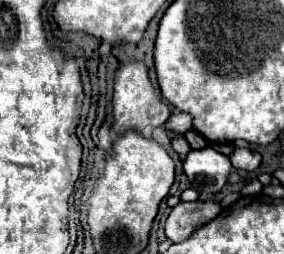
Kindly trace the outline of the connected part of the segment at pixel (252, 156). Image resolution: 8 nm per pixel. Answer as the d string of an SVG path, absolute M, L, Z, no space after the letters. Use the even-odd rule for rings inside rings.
M236 148L232 154L230 154L230 162L234 168L240 168L240 170L256 170L262 162L262 156L250 148Z

